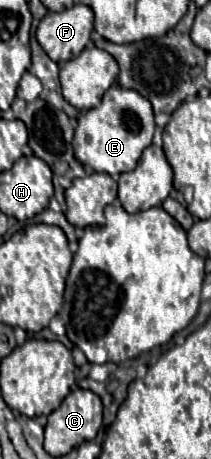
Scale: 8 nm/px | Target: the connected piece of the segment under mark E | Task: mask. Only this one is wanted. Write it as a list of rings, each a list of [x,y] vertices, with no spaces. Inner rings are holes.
[[[114,84],[102,98],[98,108],[90,108],[78,116],[78,126],[74,130],[74,156],[76,160],[94,172],[122,174],[136,168],[136,162],[146,146],[152,144],[156,130],[152,104],[136,90],[122,88]]]

